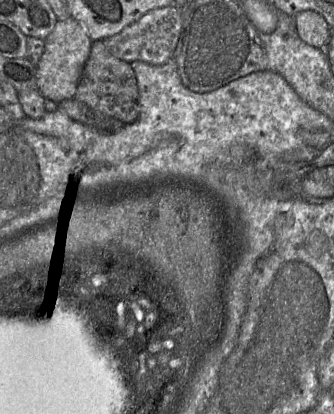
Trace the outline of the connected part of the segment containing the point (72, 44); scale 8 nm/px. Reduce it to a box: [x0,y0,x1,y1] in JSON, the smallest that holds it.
[36,17,93,105]

